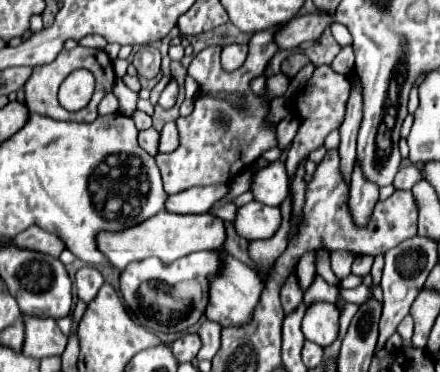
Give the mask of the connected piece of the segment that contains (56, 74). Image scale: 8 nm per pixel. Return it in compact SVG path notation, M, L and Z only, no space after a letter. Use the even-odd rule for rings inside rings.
M77 45L77 47L71 49L71 51L65 51L65 49L63 49L63 51L55 57L55 61L47 63L47 65L33 67L33 73L31 73L29 81L23 85L23 91L25 91L25 105L27 105L29 111L41 113L41 115L47 115L47 117L53 117L53 119L61 119L61 121L85 121L85 123L89 123L89 121L95 121L95 117L97 117L97 105L99 105L99 101L101 101L107 93L111 93L113 81L115 81L115 71L113 71L111 59L107 61L107 53L101 51L101 49L89 49L89 47ZM81 67L89 69L89 71L95 75L95 93L93 93L93 97L91 97L91 101L89 101L87 107L79 109L77 113L71 113L71 111L67 111L67 109L61 107L61 103L59 103L59 99L57 99L57 89L59 89L59 85L63 83L63 79L65 79L73 69L81 69Z

